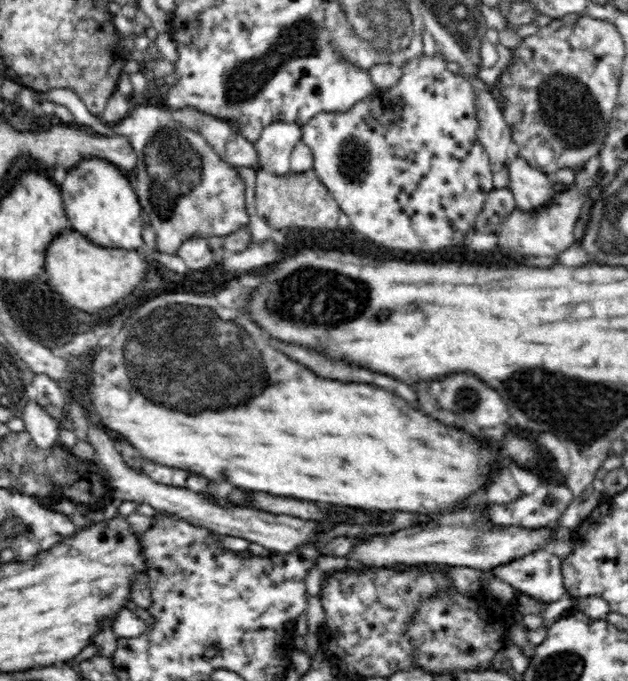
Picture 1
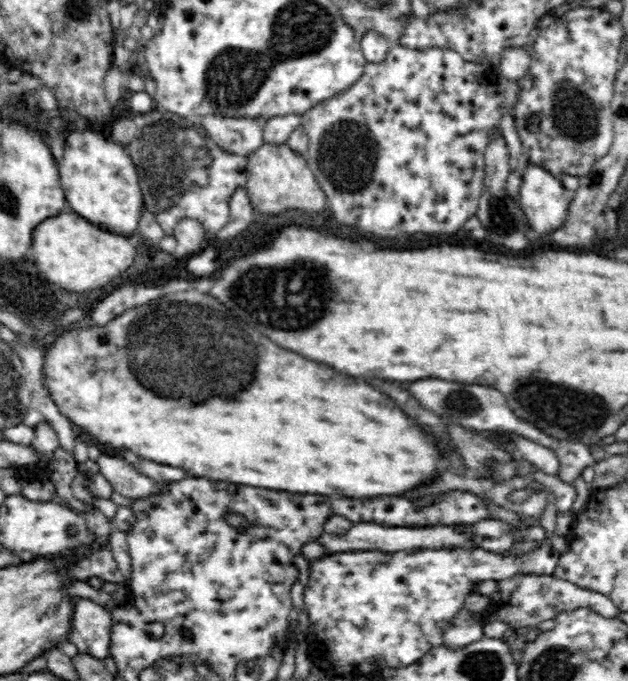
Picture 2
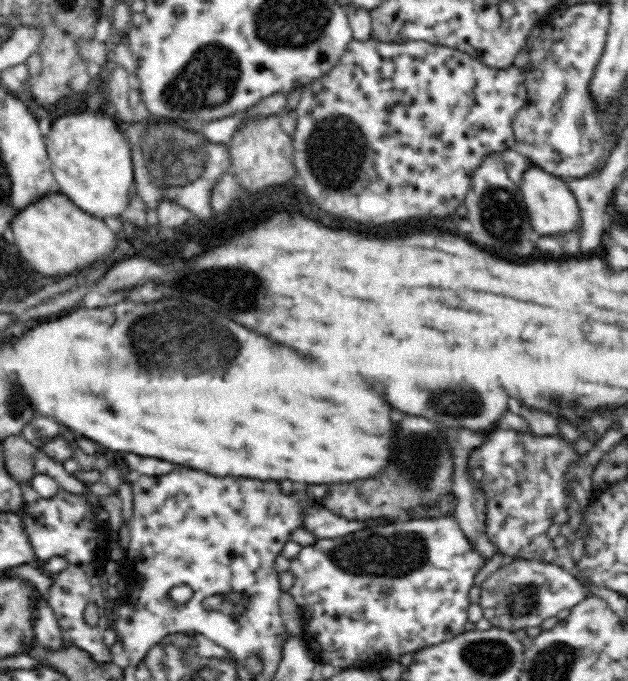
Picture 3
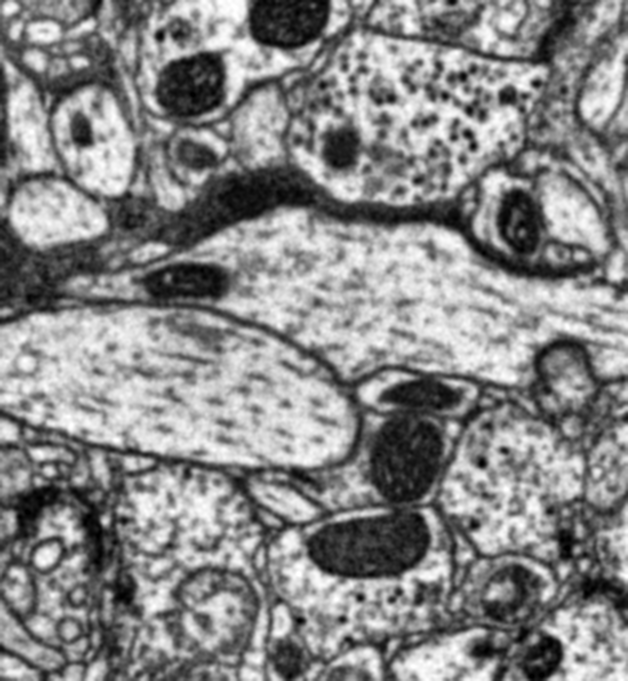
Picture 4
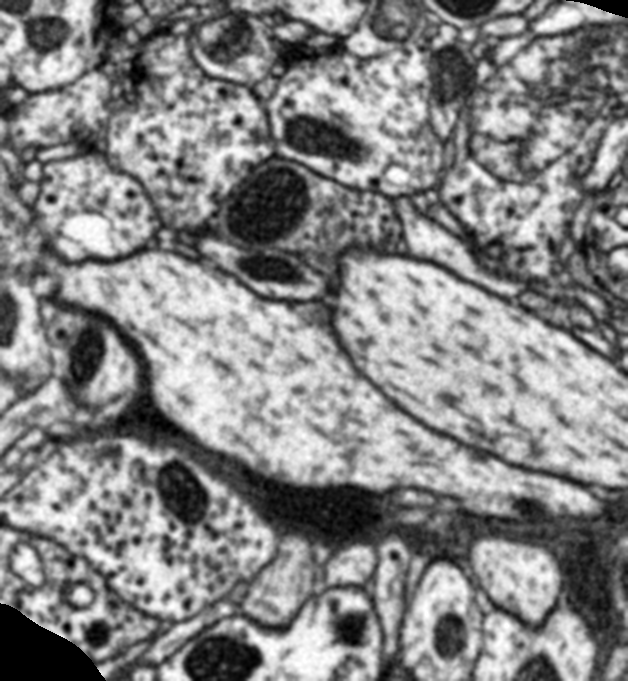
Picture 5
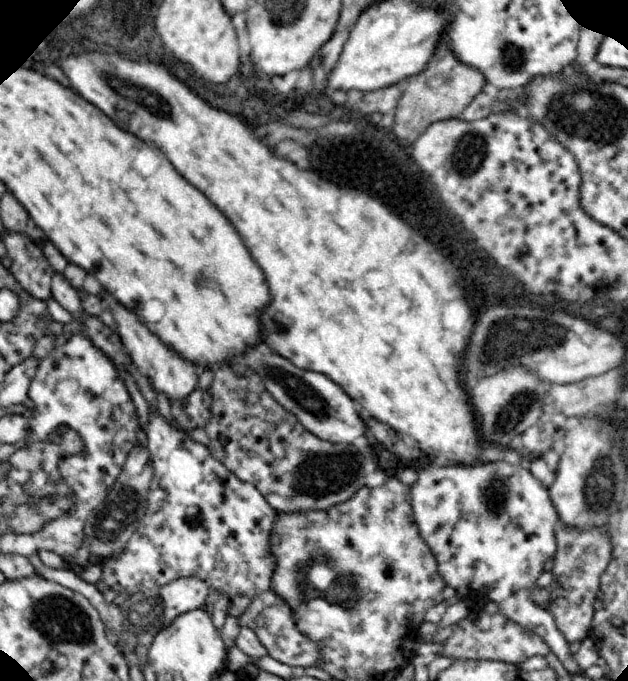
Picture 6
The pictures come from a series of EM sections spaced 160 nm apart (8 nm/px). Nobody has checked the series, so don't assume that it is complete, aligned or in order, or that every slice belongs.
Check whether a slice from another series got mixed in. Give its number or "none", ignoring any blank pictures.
none

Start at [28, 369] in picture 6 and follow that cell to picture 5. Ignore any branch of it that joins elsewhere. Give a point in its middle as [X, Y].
[607, 161]

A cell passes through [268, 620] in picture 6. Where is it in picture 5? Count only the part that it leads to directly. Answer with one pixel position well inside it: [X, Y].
[256, 62]

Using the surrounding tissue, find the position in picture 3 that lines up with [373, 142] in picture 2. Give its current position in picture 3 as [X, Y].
[365, 142]

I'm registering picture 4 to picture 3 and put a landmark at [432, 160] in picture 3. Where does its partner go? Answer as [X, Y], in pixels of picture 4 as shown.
[440, 160]

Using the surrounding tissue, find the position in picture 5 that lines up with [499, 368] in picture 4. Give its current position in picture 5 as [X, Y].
[152, 248]

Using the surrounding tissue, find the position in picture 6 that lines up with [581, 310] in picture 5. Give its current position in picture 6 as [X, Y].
[51, 285]

